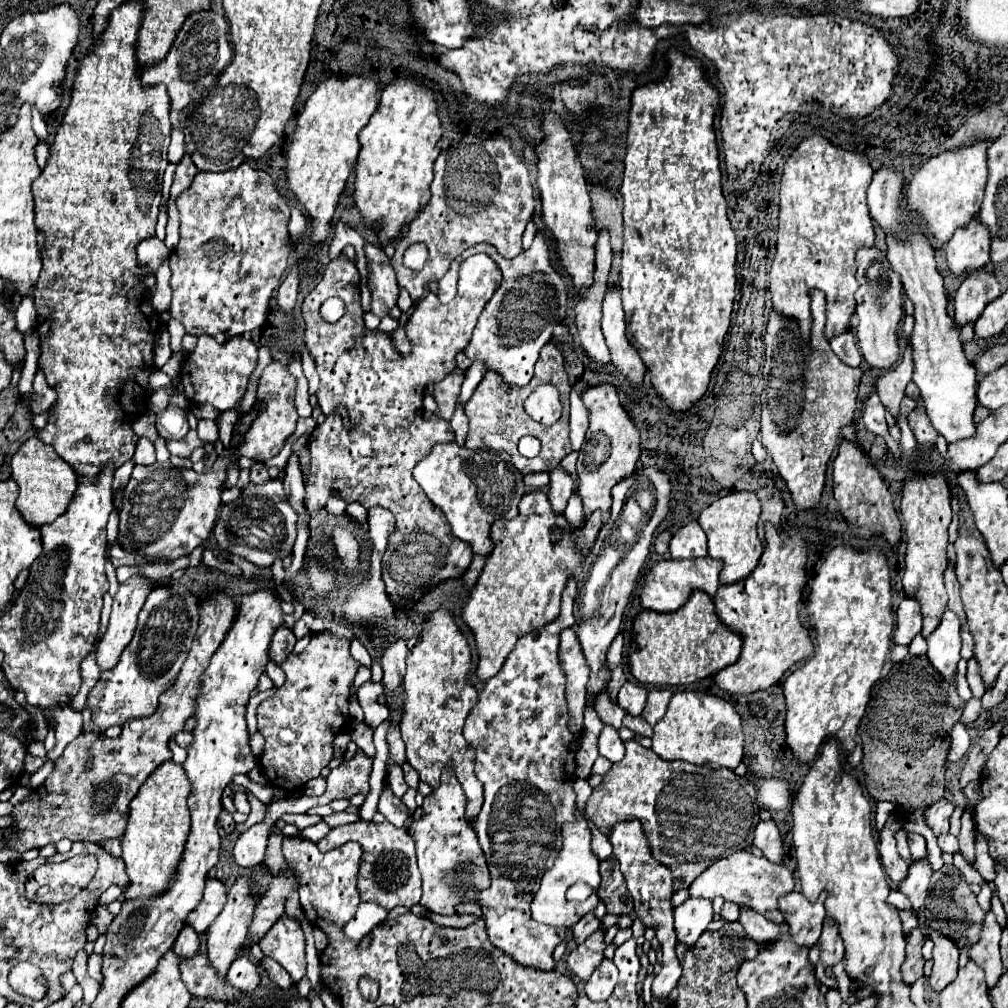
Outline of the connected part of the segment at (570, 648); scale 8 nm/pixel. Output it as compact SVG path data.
M571 628L561 632L559 662L563 664L563 672L567 676L567 708L571 712L571 730L579 734L583 730L585 684L589 676L589 666L583 660L579 640Z

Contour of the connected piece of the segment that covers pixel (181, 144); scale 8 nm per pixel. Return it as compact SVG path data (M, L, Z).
M173 130L171 132L171 144L169 144L169 162L179 164L183 154L185 154L185 140L183 140L183 132L181 130Z

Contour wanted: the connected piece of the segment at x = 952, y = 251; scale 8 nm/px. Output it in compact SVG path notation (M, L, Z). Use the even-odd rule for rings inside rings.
M971 220L967 228L959 228L955 236L945 244L947 268L953 276L967 276L973 270L981 270L989 264L989 232Z

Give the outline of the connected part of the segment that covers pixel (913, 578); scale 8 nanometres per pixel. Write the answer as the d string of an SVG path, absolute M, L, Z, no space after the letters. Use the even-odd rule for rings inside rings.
M911 476L903 486L903 498L899 504L905 520L907 534L907 558L903 574L903 590L909 598L921 604L923 614L923 638L927 638L941 622L947 606L947 592L943 586L943 572L947 568L947 528L951 524L951 492L943 476Z

